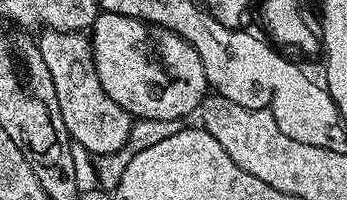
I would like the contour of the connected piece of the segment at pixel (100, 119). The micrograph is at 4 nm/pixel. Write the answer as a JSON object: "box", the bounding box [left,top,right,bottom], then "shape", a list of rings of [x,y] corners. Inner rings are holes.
{"box":[36,29,134,157],"shape":[[[45,29],[36,36],[39,53],[43,53],[43,62],[51,73],[51,82],[55,85],[55,97],[59,97],[59,113],[63,113],[63,125],[67,125],[67,133],[70,140],[78,148],[90,151],[93,157],[110,155],[125,147],[131,133],[131,125],[134,116],[129,115],[103,89],[99,81],[99,73],[95,73],[95,61],[93,60],[93,46],[90,40],[80,31],[54,31]]]}

